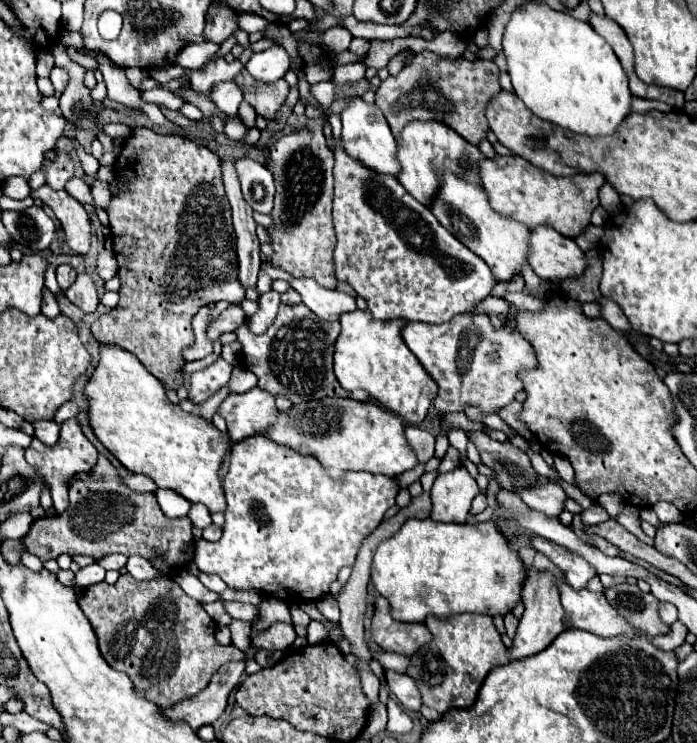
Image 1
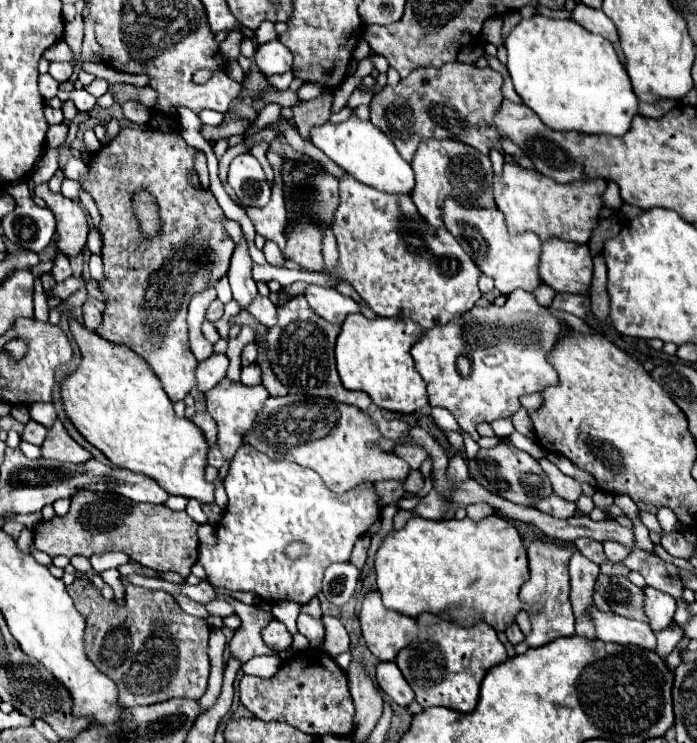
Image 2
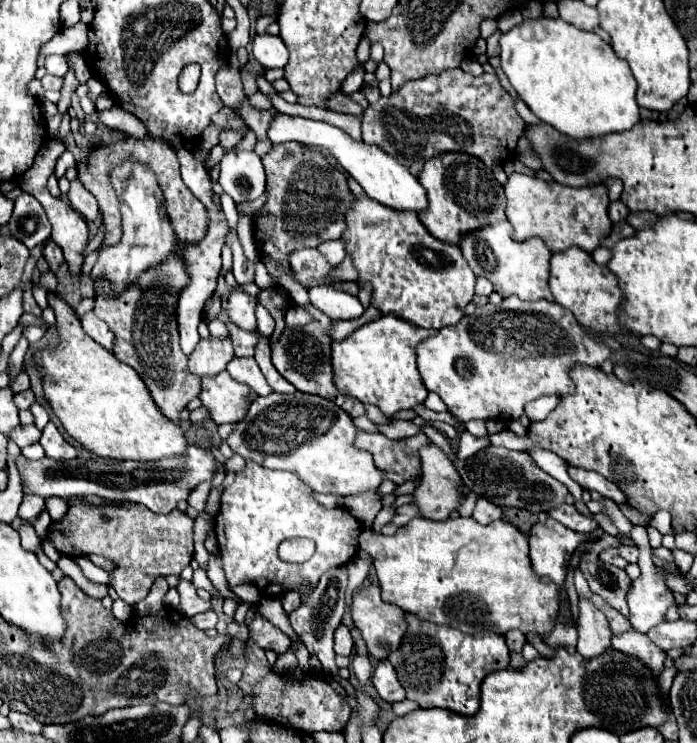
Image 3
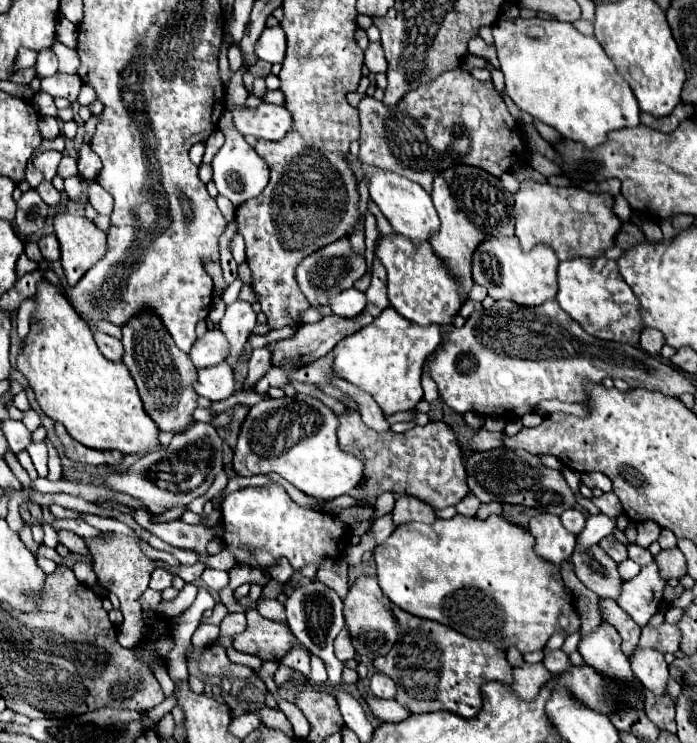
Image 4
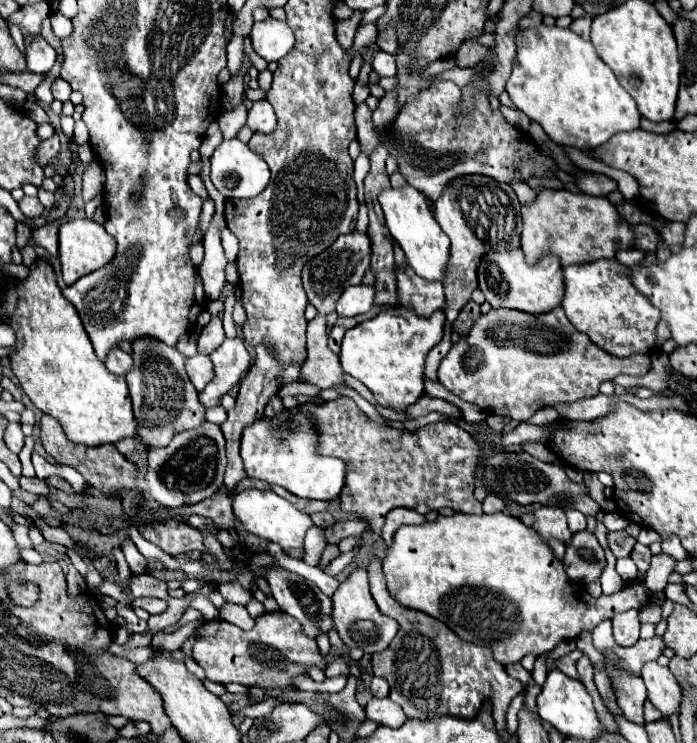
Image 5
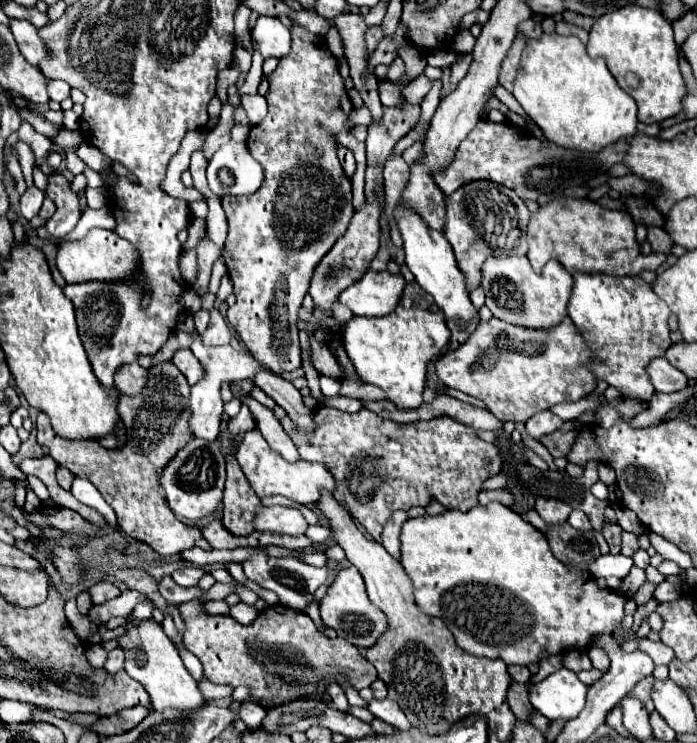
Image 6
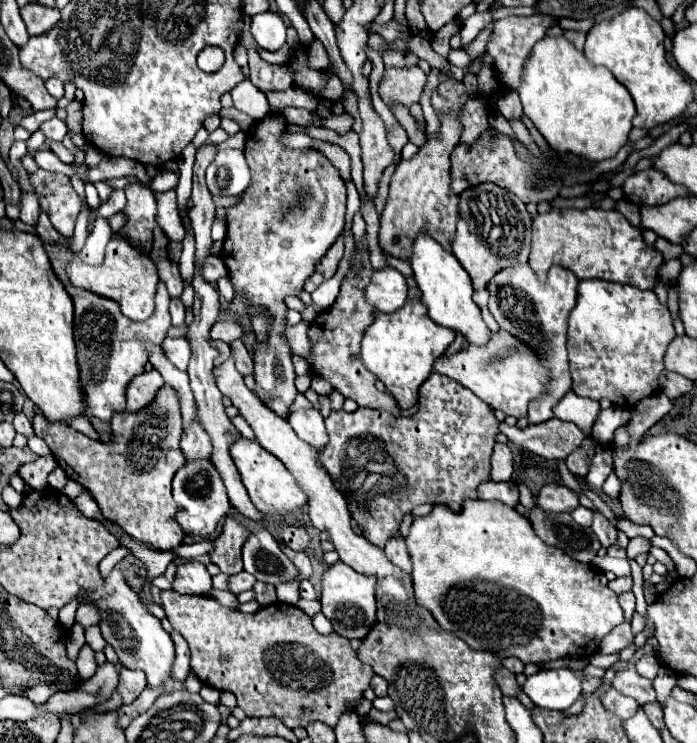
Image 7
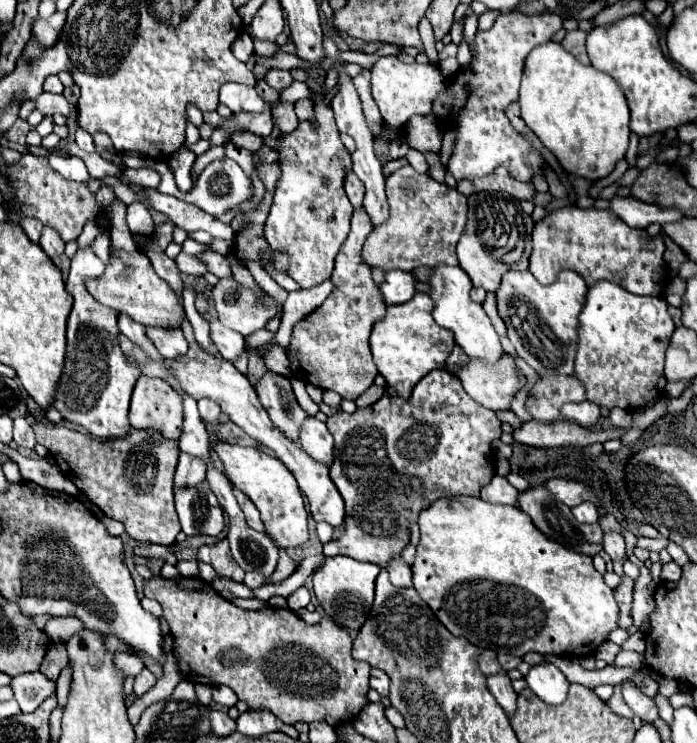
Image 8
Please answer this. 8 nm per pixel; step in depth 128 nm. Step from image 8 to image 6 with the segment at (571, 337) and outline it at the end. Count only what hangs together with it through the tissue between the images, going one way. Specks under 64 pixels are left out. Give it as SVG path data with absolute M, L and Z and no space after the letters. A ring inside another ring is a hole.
M492 256L482 266L480 286L486 292L486 306L496 318L528 328L554 328L560 318L566 316L572 276L556 260L550 260L546 264L546 270L536 274L526 256ZM538 412L538 414L534 414L524 426L526 426L526 434L528 434L530 438L540 440L540 438L552 434L554 430L558 430L562 424L564 424L564 422L562 422L558 416L554 416L552 412Z

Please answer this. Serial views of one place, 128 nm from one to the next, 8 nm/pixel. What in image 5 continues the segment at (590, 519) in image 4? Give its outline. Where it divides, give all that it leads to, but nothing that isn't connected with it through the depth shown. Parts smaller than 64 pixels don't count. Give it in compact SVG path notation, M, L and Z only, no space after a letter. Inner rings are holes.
M604 512L602 522L608 528L608 532L612 532L612 530L624 530L628 526L628 520L620 512Z

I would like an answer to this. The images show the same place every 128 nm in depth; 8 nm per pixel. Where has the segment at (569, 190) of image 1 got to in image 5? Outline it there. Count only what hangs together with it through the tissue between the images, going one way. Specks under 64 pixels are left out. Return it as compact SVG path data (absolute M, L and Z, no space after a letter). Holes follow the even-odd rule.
M542 188L534 202L522 204L522 222L520 244L528 264L534 264L544 254L556 254L562 266L614 258L618 248L630 248L634 240L630 224L622 220L616 206L606 196L598 198L568 190Z

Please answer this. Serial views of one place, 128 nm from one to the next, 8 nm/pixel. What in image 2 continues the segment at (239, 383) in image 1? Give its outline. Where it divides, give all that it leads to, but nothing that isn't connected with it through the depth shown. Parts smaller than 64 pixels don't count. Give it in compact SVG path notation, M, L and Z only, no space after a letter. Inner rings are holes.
M250 364L250 366L244 366L242 368L242 380L240 380L242 384L246 384L246 386L256 386L256 384L260 384L262 380L260 380L260 366L258 364Z

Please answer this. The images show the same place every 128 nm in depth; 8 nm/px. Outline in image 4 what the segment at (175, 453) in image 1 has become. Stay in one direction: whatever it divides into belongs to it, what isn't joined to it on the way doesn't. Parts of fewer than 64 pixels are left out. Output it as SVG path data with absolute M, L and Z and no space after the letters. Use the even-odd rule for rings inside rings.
M42 280L36 302L38 310L32 316L40 318L40 324L30 328L16 366L34 388L44 414L64 424L68 434L88 448L118 450L122 454L158 450L160 428L148 418L128 368L104 358L92 330L56 286Z

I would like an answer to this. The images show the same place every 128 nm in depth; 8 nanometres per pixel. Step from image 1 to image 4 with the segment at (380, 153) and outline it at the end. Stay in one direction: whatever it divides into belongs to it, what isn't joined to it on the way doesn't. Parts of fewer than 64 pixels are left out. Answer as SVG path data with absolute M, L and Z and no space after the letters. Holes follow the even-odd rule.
M226 101L225 106L234 112L236 128L242 134L252 134L264 140L280 140L292 130L292 116L284 106L262 102L258 108L234 106ZM354 158L354 166L360 168L362 178L368 180L370 198L378 204L378 208L380 208L382 214L390 220L392 228L394 228L398 234L404 234L404 236L410 238L414 244L420 244L420 242L428 240L434 230L438 230L440 220L438 220L436 210L434 210L432 198L430 198L430 194L428 194L420 184L416 184L416 182L412 182L412 180L408 180L408 178L396 174L396 172L380 170L380 168L376 168L376 166L364 164L364 162L360 162L360 158Z

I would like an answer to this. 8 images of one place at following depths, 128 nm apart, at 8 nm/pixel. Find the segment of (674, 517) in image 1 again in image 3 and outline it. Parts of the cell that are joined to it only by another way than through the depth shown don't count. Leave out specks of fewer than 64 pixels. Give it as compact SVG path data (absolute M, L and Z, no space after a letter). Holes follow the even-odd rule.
M666 510L656 512L656 514L652 516L652 520L650 520L650 526L654 526L660 534L674 534L674 530L672 530L672 520L670 520L670 512L666 512Z

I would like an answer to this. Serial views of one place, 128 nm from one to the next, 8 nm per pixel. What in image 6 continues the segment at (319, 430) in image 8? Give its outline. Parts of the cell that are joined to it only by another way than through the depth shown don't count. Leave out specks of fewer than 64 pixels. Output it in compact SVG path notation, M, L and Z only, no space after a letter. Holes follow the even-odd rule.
M258 372L254 376L254 384L258 388L262 388L270 398L276 400L278 406L282 406L288 416L294 420L294 424L298 426L298 430L302 432L310 432L314 430L314 422L310 418L312 410L308 410L302 402L300 392L292 386L292 382L276 376L276 374L268 374L268 372Z

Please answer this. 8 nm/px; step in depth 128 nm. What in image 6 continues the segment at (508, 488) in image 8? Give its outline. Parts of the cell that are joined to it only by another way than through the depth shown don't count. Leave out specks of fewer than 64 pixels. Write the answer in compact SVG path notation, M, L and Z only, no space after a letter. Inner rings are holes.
M484 490L484 492L480 492L480 504L482 506L486 506L486 504L490 504L490 502L500 502L500 504L504 504L504 506L512 506L512 494L510 492L506 492L506 490Z

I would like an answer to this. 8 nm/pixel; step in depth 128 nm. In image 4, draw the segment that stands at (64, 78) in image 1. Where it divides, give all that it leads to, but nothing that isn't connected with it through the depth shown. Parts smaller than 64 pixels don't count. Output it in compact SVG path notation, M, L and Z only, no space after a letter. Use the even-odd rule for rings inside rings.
M42 50L36 60L36 70L40 76L54 76L58 72L58 60L52 50Z

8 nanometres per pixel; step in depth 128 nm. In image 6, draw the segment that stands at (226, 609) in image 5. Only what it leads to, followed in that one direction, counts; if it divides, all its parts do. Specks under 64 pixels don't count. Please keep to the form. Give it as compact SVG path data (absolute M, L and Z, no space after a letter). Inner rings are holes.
M238 602L236 606L230 606L230 616L232 616L234 620L238 620L240 624L248 626L248 624L254 622L254 618L258 616L258 612L254 610L254 606L248 606L248 604Z

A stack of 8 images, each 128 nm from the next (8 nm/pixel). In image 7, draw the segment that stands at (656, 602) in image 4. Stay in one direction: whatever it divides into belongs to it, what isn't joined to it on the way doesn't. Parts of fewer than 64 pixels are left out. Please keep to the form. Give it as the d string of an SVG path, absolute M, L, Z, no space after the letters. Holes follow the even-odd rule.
M466 500L464 508L460 512L452 512L450 508L446 508L442 504L434 506L434 510L430 514L414 518L414 522L410 526L410 532L408 532L408 538L406 538L406 548L408 548L410 560L412 560L412 580L414 580L416 604L430 610L434 620L440 624L440 628L444 628L446 632L456 632L456 636L462 638L472 650L488 650L488 652L498 654L500 658L516 656L524 664L546 664L550 660L564 658L568 654L578 654L580 658L582 656L590 658L598 650L600 640L624 620L624 612L618 604L616 594L608 586L600 584L596 568L590 568L588 564L572 560L560 548L546 546L536 536L536 532L532 530L532 524L528 522L526 516L518 514L514 508L504 506L502 502L496 502L496 500Z

